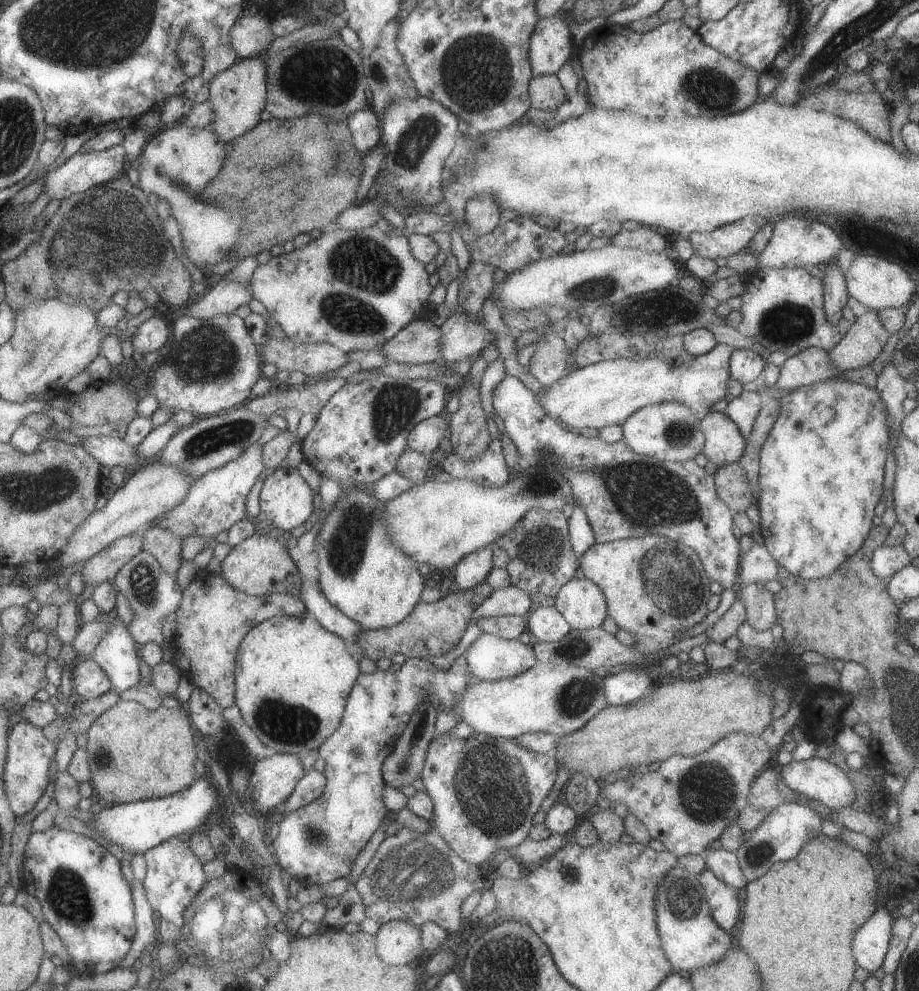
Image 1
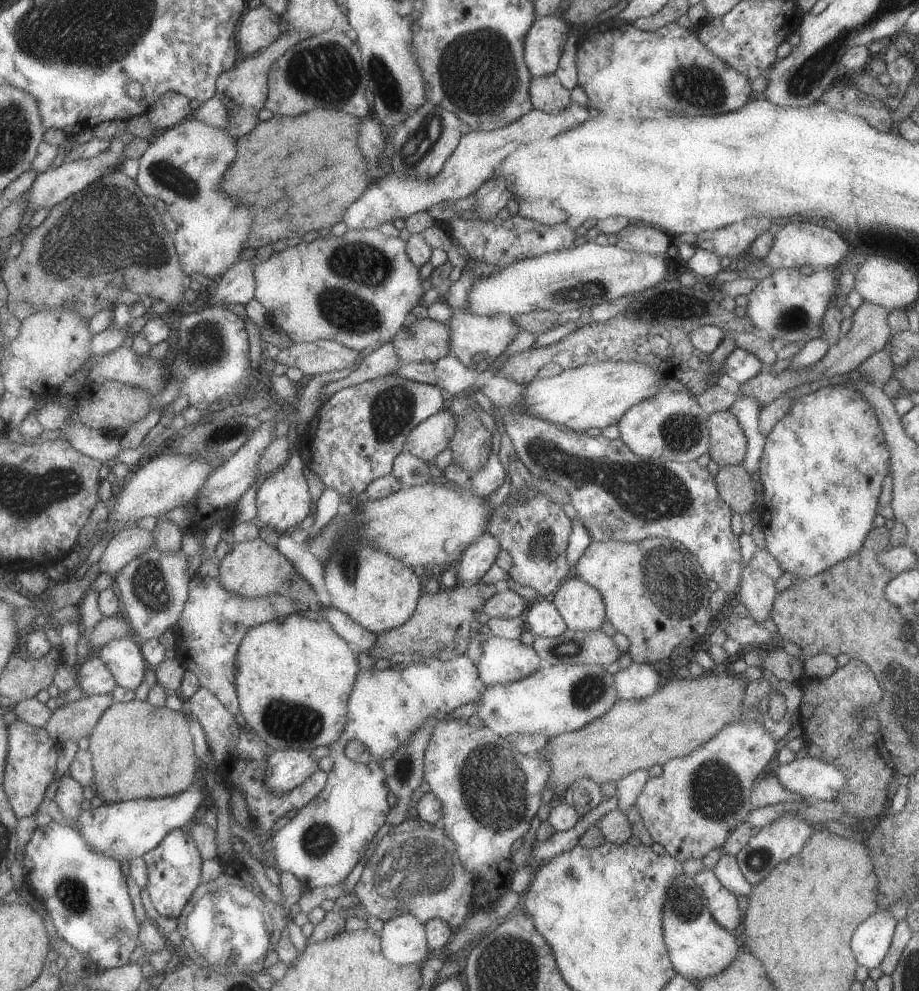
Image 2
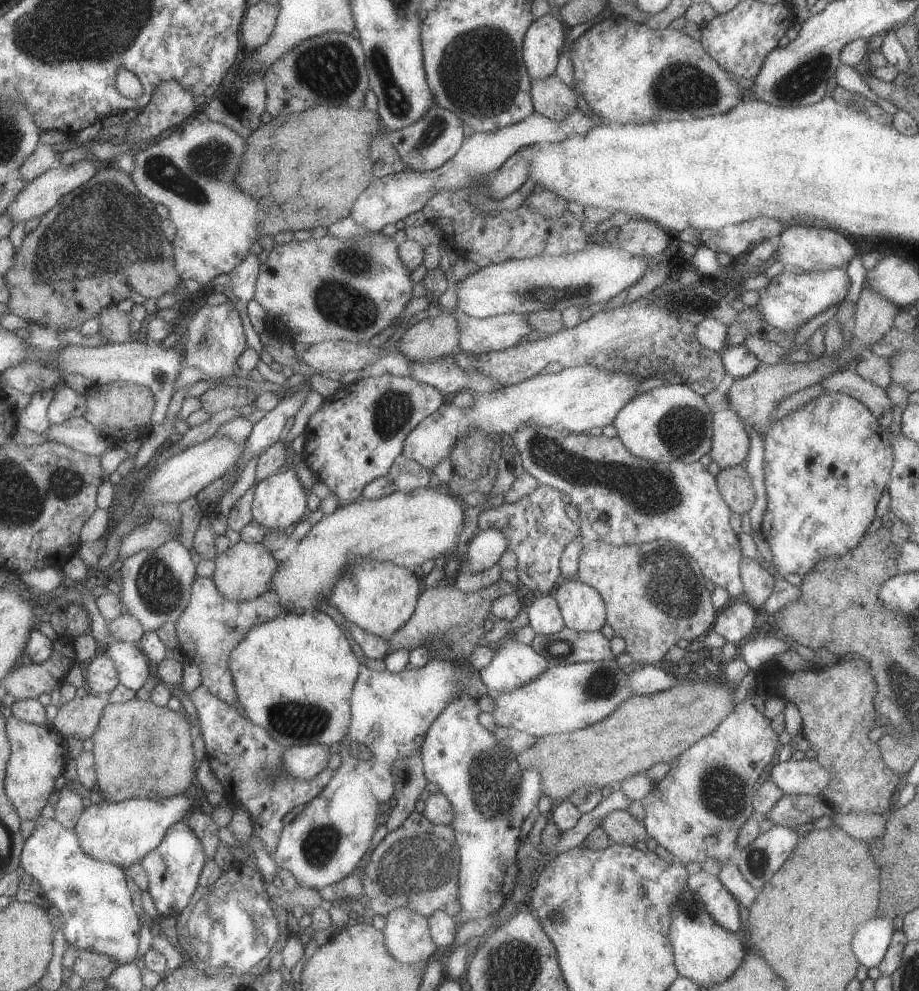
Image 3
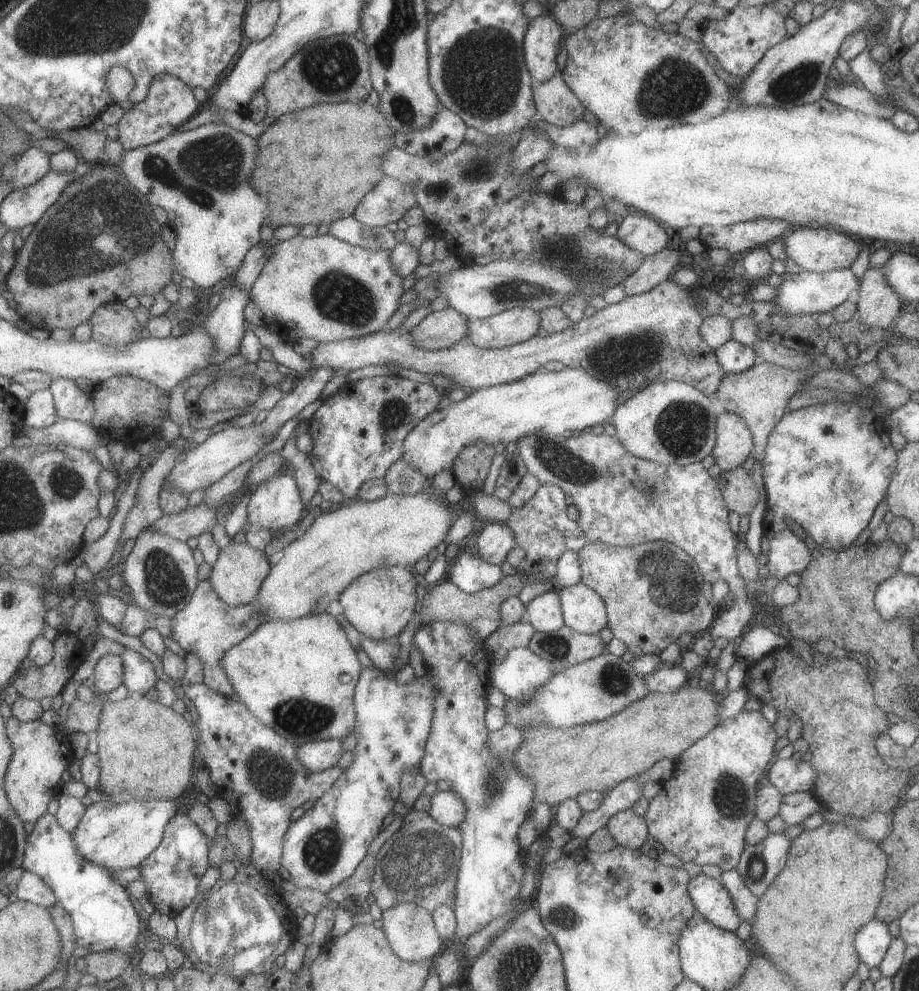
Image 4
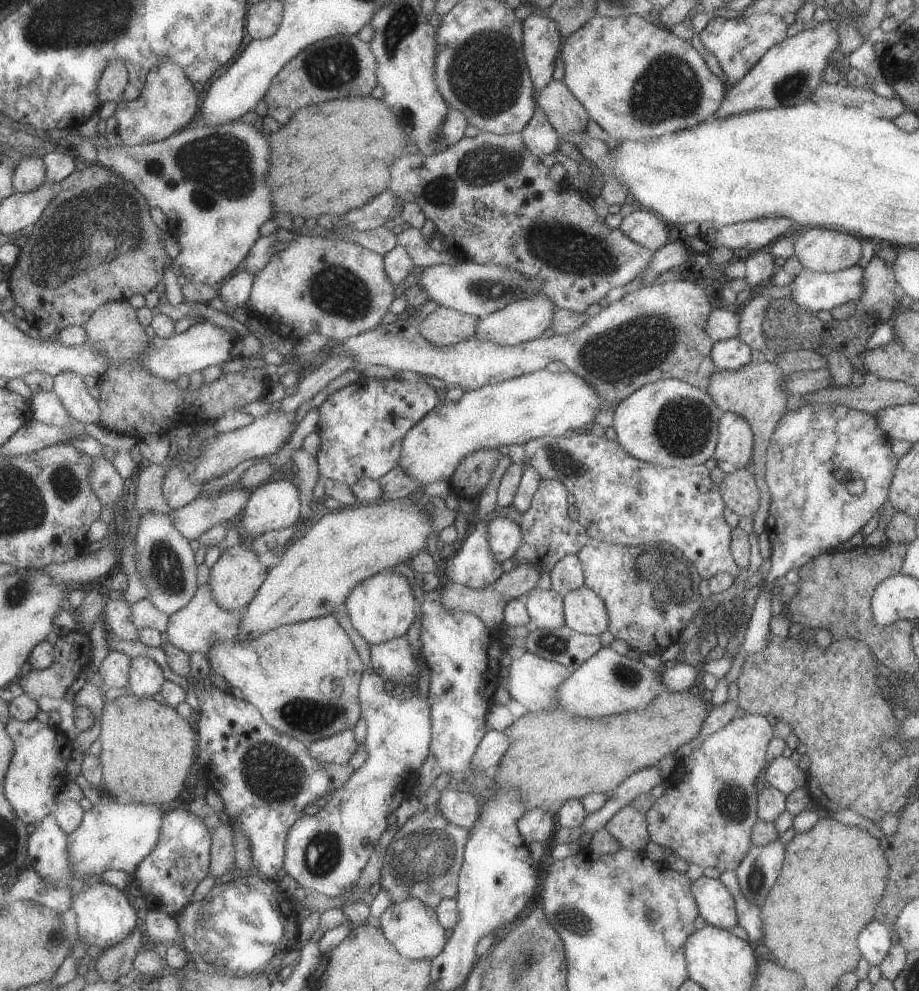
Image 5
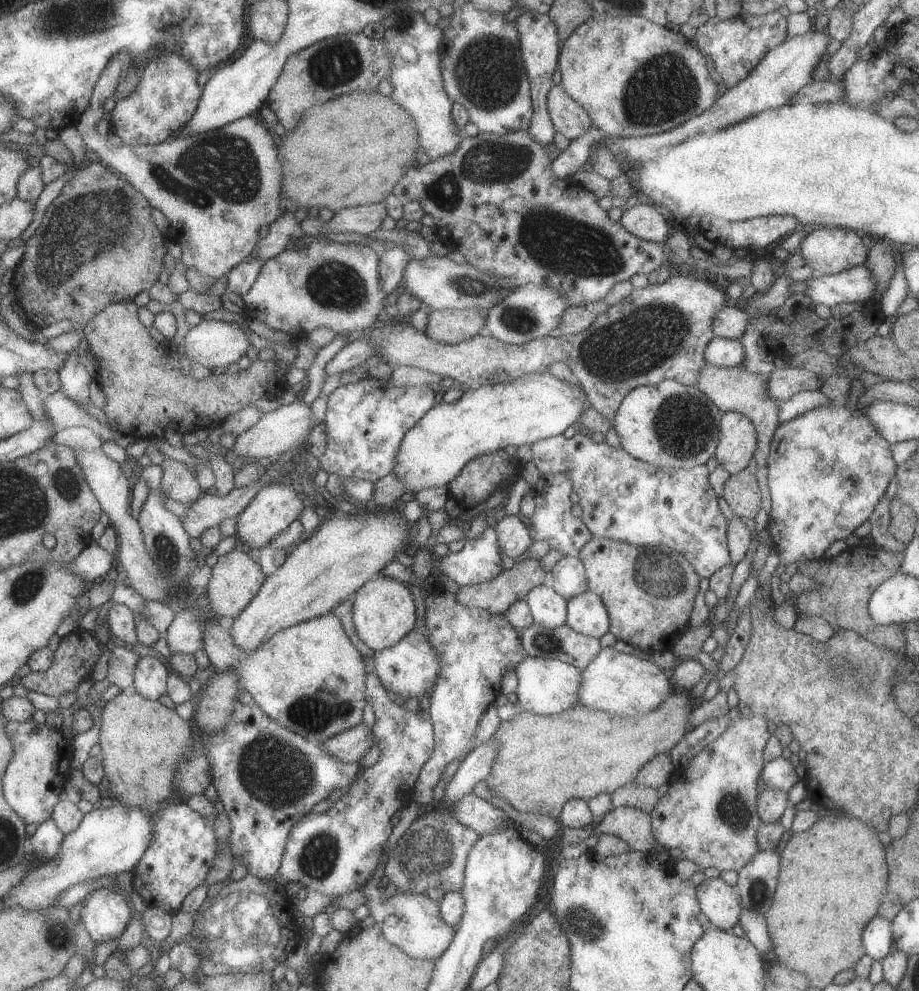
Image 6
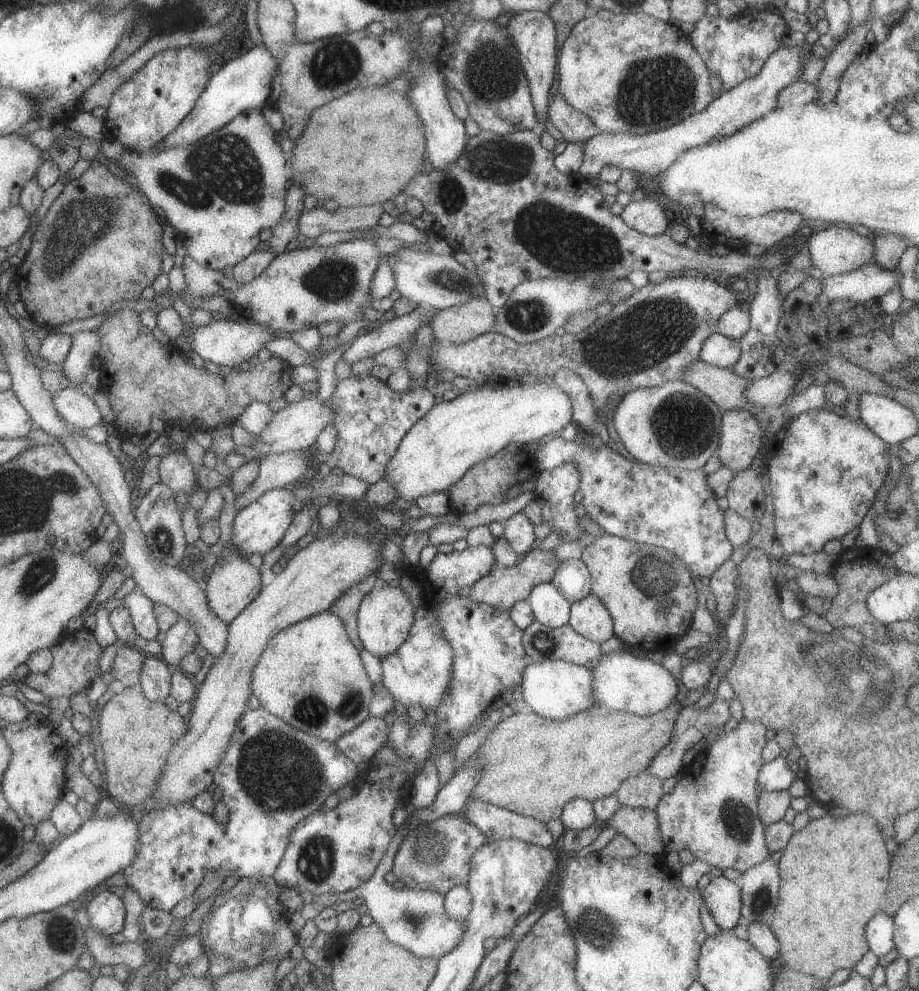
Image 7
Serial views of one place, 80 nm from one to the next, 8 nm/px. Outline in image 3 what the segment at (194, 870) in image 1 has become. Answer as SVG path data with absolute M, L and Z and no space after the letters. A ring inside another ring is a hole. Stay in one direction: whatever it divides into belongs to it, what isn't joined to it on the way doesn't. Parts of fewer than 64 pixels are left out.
M185 820L173 822L164 832L161 842L140 860L142 869L146 872L148 883L146 891L151 896L156 912L162 917L176 916L200 892L198 878L206 856L201 841L191 830Z

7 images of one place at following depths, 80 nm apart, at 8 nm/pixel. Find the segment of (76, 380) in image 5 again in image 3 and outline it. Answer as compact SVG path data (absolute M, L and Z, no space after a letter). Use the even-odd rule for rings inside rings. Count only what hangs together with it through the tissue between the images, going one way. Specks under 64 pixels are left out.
M57 383L52 390L53 398L47 406L47 422L49 425L61 424L69 418L83 417L85 414L84 395L72 390L65 383Z

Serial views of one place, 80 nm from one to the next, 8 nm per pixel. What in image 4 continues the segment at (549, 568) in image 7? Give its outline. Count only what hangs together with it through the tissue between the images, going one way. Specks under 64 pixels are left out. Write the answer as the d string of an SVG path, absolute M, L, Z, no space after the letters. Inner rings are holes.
M519 572L507 576L502 575L493 586L474 593L463 592L449 579L440 584L434 583L428 586L428 591L423 595L419 625L424 625L429 621L465 621L474 632L476 643L481 645L481 642L501 624L501 603L506 598L517 597L525 584L528 584L527 580Z

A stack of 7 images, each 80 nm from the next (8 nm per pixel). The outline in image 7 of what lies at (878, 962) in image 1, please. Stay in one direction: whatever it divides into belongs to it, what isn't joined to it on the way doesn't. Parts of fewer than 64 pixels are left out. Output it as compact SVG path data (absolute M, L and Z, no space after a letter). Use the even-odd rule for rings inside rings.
M878 910L865 928L868 950L882 957L894 948L893 920L884 911Z

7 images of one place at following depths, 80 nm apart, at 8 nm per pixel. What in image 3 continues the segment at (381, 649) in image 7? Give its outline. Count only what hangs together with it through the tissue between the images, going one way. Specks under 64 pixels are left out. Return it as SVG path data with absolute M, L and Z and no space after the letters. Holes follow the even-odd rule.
M353 558L353 562L341 570L335 586L331 586L327 603L344 619L385 640L411 618L419 596L419 582L410 569L391 562Z

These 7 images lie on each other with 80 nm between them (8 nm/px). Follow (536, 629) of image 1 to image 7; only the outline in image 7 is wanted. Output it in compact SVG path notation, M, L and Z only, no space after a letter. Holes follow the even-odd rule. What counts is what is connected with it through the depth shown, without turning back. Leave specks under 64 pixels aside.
M549 583L534 586L526 596L534 620L539 624L552 628L565 625L570 615L570 602Z

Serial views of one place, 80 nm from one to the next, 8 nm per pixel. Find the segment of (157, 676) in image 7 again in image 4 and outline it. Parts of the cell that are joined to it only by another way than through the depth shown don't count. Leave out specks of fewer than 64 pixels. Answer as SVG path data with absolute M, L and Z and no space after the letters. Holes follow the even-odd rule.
M125 647L119 655L123 665L123 684L132 695L145 695L158 681L155 670L143 655Z

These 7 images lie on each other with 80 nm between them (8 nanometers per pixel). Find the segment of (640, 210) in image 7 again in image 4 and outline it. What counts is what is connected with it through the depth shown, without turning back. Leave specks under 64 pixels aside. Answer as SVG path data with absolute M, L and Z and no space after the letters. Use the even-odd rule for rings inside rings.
M628 212L618 225L616 235L623 244L646 257L668 246L670 232L644 213Z

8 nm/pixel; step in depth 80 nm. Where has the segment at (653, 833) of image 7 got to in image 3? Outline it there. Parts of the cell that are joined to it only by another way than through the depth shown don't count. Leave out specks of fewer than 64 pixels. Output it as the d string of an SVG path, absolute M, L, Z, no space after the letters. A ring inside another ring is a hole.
M627 809L610 812L603 820L604 828L611 844L633 845L649 838L641 821L633 818Z

